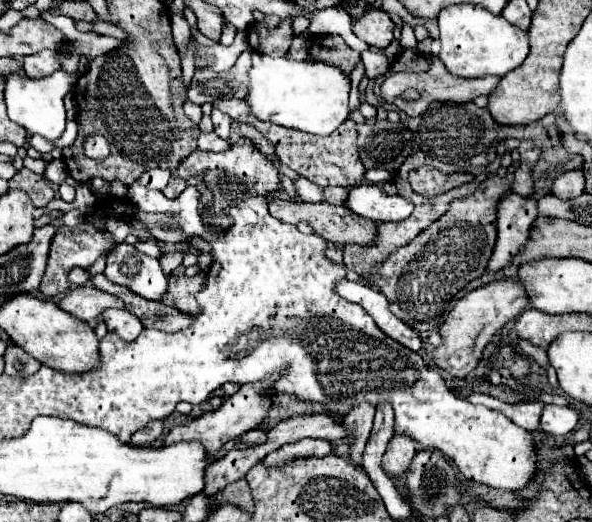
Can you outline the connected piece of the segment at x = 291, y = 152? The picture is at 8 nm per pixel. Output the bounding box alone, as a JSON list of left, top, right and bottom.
[214,99,366,187]

